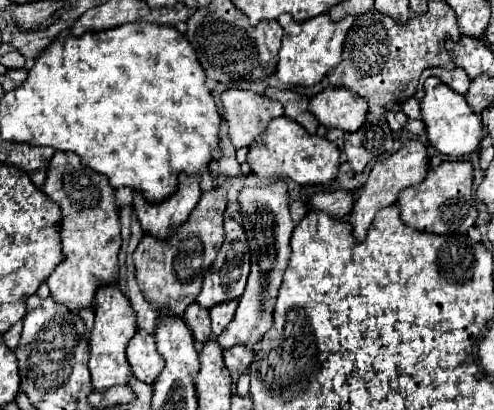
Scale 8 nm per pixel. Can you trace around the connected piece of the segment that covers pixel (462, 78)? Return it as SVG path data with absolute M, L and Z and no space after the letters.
M456 67L456 69L452 69L452 71L448 71L448 69L426 69L424 73L422 73L422 79L420 79L420 85L418 85L418 91L416 91L416 99L420 101L422 99L422 95L424 95L424 89L422 89L422 85L424 85L424 81L430 77L430 75L436 75L438 79L442 79L448 87L452 87L456 93L466 93L468 91L468 85L470 85L470 79L468 79L468 75L466 75L466 71L464 69L460 69L460 67Z

